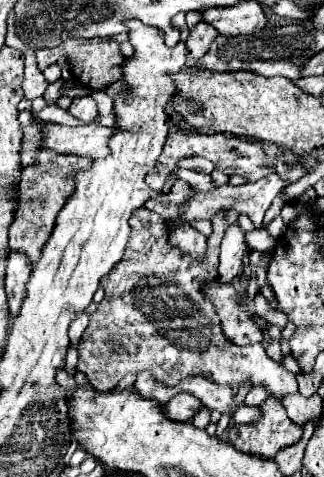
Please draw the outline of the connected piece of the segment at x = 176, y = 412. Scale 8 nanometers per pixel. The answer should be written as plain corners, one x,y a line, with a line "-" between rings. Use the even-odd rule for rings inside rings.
178,393
166,405
162,405
162,411
172,421
188,421
196,413
198,407
200,407
200,401
194,395
190,395
190,393

